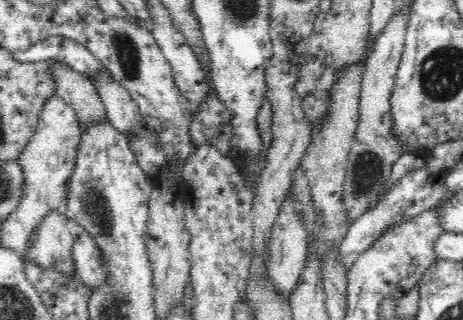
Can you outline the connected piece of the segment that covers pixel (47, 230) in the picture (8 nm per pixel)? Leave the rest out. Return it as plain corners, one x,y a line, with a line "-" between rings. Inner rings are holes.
63,210
48,213
35,230
36,238
27,250
27,260
58,273
77,276
72,252
75,239
66,227
67,222

